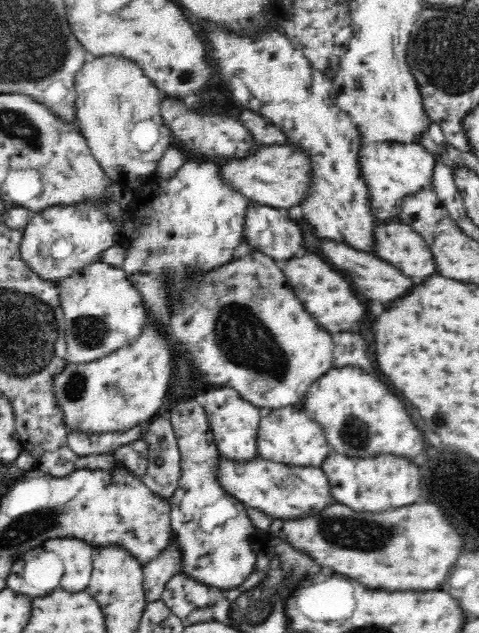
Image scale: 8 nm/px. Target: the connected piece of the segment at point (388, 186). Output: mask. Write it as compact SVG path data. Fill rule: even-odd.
M388 142L361 143L359 154L361 154L363 179L371 193L373 215L381 222L401 223L399 216L401 216L401 204L405 198L431 187L433 170L435 170L435 154L429 153L421 143L398 146Z

